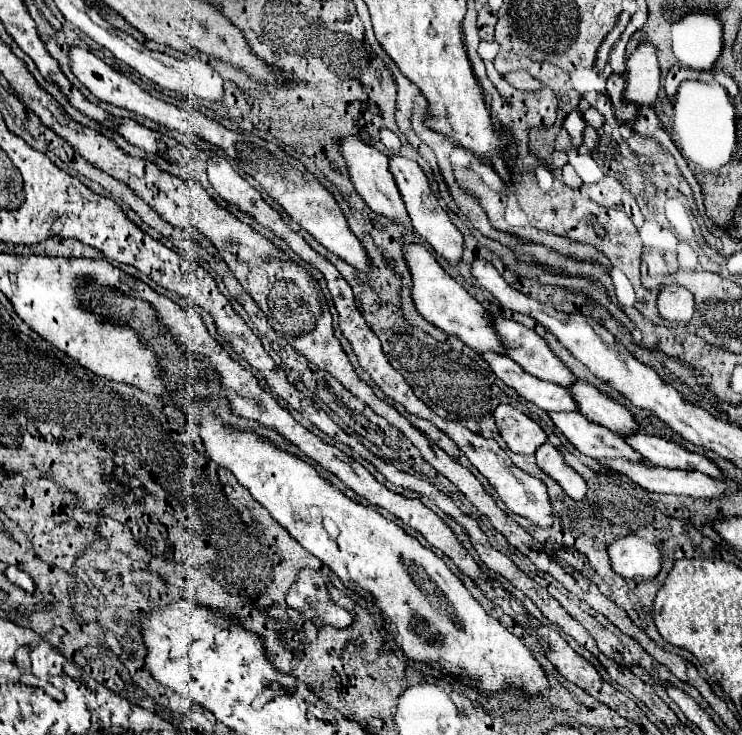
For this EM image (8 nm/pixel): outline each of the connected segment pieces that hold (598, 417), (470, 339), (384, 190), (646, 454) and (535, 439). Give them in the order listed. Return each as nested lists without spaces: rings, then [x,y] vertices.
[[[575,381],[569,385],[569,393],[575,399],[579,413],[595,423],[603,423],[613,433],[633,431],[639,429],[637,421],[633,421],[633,415],[629,409],[625,409],[621,403],[613,401],[593,385],[585,381]]]
[[[407,243],[407,245],[403,245],[403,259],[405,259],[405,263],[407,263],[407,267],[409,267],[409,273],[411,273],[411,279],[413,279],[411,299],[413,299],[415,307],[417,307],[417,311],[419,311],[429,323],[433,323],[435,327],[439,327],[439,329],[445,331],[447,335],[459,337],[459,339],[461,339],[463,343],[467,343],[473,351],[499,351],[499,353],[503,353],[503,349],[499,347],[499,339],[495,339],[495,333],[487,327],[487,315],[489,315],[489,313],[483,309],[483,305],[481,305],[473,295],[469,295],[453,277],[449,277],[449,275],[443,271],[443,267],[437,263],[435,255],[433,255],[429,249],[425,249],[425,247],[419,245],[419,243]]]
[[[347,135],[341,139],[339,143],[341,147],[341,155],[347,163],[347,171],[349,171],[349,177],[351,177],[351,183],[355,185],[355,191],[365,199],[365,203],[379,215],[395,221],[395,223],[401,223],[403,227],[407,227],[411,233],[413,233],[413,227],[407,219],[407,211],[403,207],[403,199],[399,195],[399,191],[395,191],[395,181],[391,179],[391,173],[387,171],[387,155],[381,153],[379,149],[363,143],[357,135]]]
[[[645,431],[623,435],[623,441],[629,447],[633,447],[633,451],[637,451],[645,463],[663,465],[663,467],[671,467],[671,469],[701,471],[715,479],[723,477],[723,471],[711,459],[707,459],[705,455],[699,455],[699,453],[691,453],[679,443],[649,435]]]
[[[499,405],[493,417],[503,441],[513,453],[533,455],[535,447],[547,441],[545,431],[533,419],[529,419],[511,405]]]

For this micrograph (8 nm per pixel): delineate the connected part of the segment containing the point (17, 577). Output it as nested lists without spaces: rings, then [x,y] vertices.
[[[9,565],[9,567],[5,569],[5,577],[7,577],[13,585],[21,587],[21,589],[27,591],[27,593],[35,593],[35,589],[37,589],[35,581],[33,581],[25,571],[21,571],[21,569],[15,567],[15,565]]]

